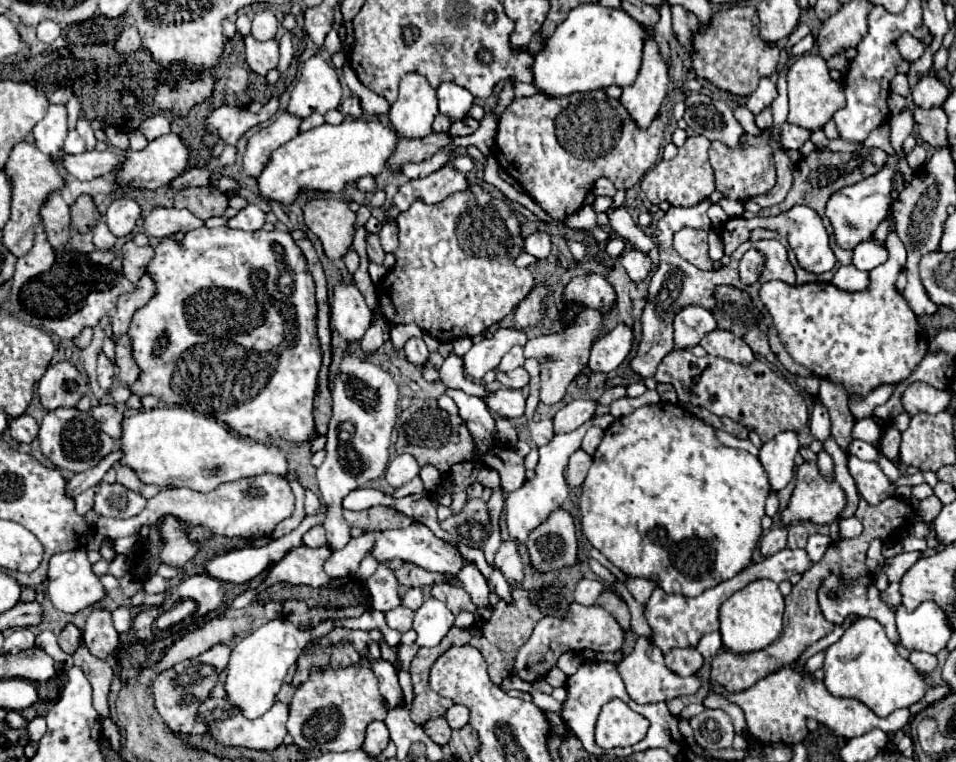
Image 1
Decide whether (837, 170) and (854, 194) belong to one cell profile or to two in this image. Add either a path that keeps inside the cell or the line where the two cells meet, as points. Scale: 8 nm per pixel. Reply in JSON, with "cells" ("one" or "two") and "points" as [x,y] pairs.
{"cells":"two","points":[[853,250],[846,250],[837,245],[835,231],[826,215],[827,201],[839,189],[854,185],[882,171],[886,164]]}

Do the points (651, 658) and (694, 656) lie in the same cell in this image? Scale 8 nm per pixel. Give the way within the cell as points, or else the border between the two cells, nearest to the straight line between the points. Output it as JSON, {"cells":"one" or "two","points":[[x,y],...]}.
{"cells":"two","points":[[663,655],[665,665],[671,671],[673,671],[673,673],[676,673],[677,675],[682,675],[683,677],[688,677],[697,673]]}

